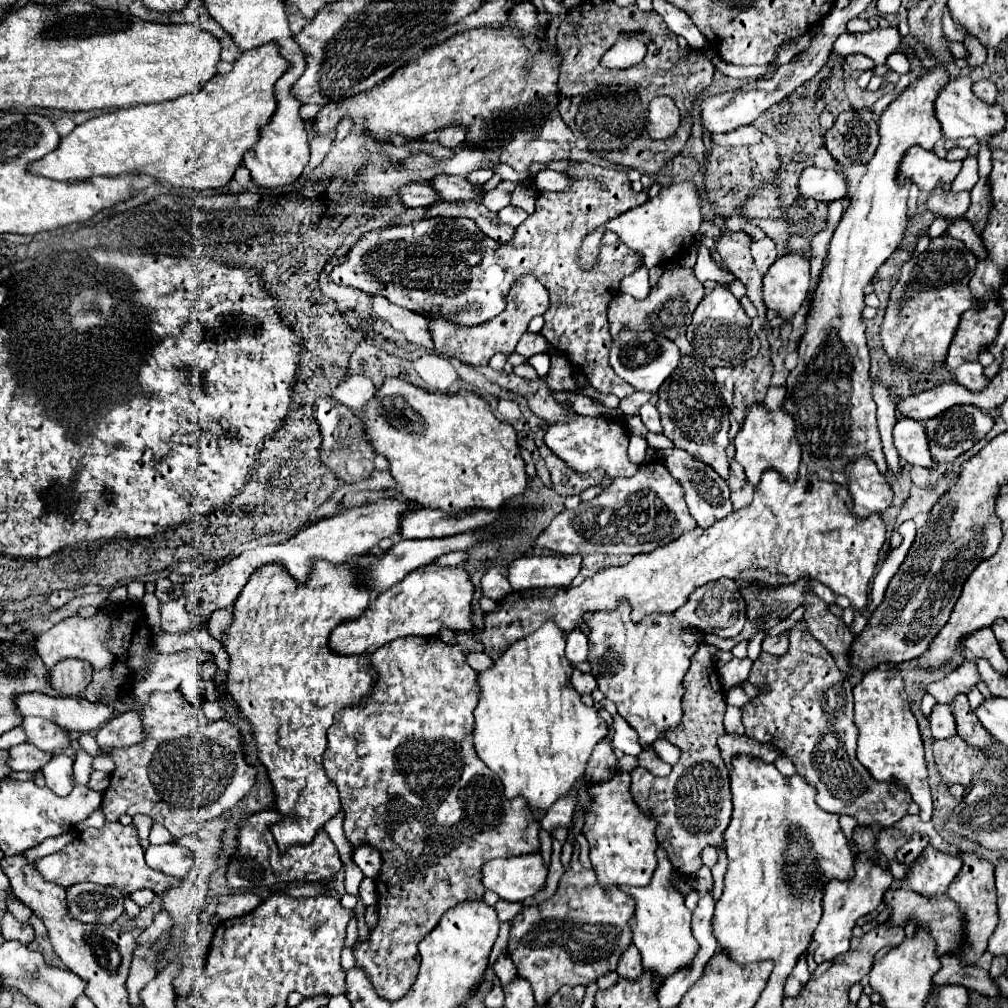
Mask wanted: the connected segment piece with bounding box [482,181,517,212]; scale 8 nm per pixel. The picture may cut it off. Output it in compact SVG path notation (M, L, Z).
M502 181L497 187L488 191L482 203L491 211L498 212L503 207L510 205L511 193L517 184L511 181Z

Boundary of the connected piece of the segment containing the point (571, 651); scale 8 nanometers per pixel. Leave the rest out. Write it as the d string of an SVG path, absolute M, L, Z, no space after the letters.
M581 631L571 633L567 637L567 659L575 665L575 663L587 661L587 655L589 655L589 641L587 641L587 637Z

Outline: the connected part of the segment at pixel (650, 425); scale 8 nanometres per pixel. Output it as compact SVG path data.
M645 403L643 407L641 407L641 411L639 411L639 415L641 415L641 419L643 419L643 423L647 425L647 429L653 433L662 433L663 428L661 425L660 414L655 405L651 405L651 403Z

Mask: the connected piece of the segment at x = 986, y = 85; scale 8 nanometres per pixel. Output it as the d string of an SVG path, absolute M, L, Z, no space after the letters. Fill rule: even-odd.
M981 79L981 81L977 81L977 83L973 85L973 93L975 93L981 101L993 105L995 99L997 99L997 85L995 85L993 81L989 81L989 79Z

